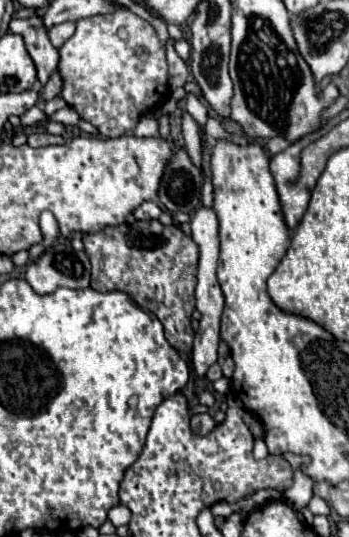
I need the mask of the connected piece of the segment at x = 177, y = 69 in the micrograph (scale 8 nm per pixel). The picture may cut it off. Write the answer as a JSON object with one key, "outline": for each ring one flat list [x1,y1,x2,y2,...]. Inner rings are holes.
{"outline":[[173,39,168,40,168,45,166,45,166,53,168,53,168,85,172,89,178,89,186,83,190,71,188,71,188,65,178,57,178,53,174,51,175,41]]}

